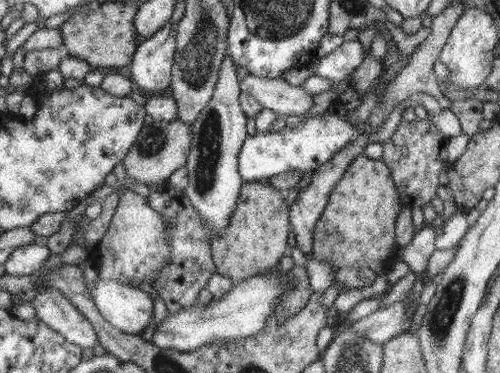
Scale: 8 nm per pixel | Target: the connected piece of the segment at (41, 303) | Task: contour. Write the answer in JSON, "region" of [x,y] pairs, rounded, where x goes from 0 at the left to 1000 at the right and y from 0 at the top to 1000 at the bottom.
{"region":[[[114,775],[74,786],[64,820],[74,853],[146,925],[164,938],[198,925],[186,874],[138,804],[114,786]]]}

